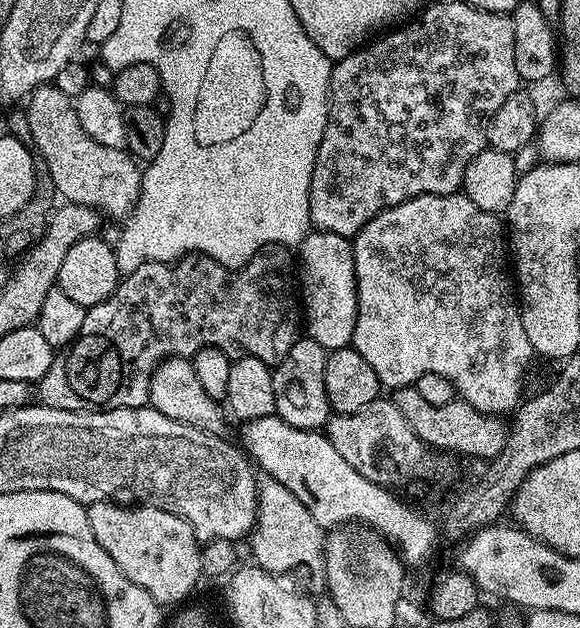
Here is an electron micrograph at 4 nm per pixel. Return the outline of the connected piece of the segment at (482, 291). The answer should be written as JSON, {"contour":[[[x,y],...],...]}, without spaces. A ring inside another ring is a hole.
{"contour":[[[463,194],[415,196],[406,202],[395,204],[392,208],[385,208],[373,220],[366,222],[363,230],[356,233],[351,246],[357,282],[357,322],[354,323],[351,347],[356,348],[358,354],[366,358],[366,362],[370,362],[370,367],[374,374],[378,374],[385,389],[395,390],[415,385],[416,380],[422,378],[422,374],[442,374],[442,378],[450,378],[459,399],[474,406],[486,416],[503,417],[504,412],[511,413],[521,403],[520,387],[524,384],[524,371],[527,370],[532,358],[534,359],[534,351],[523,325],[521,301],[514,287],[510,256],[506,251],[506,232],[499,215],[474,206],[474,202],[470,202],[470,198]]]}

